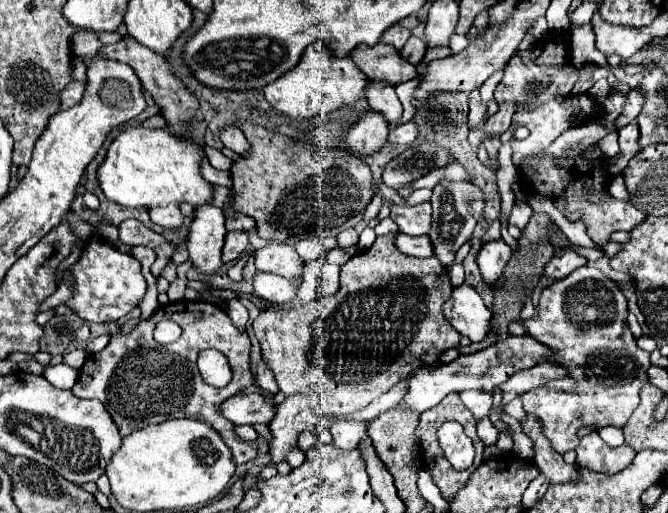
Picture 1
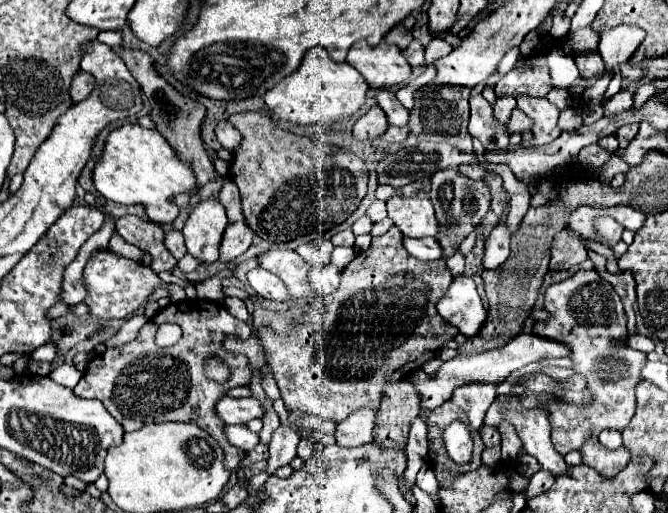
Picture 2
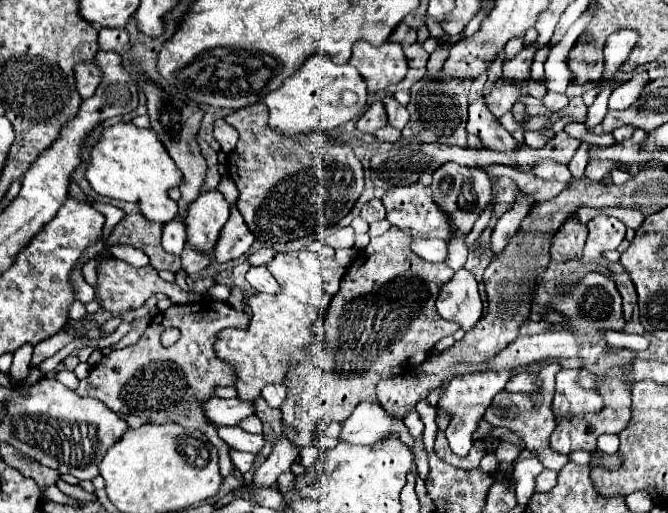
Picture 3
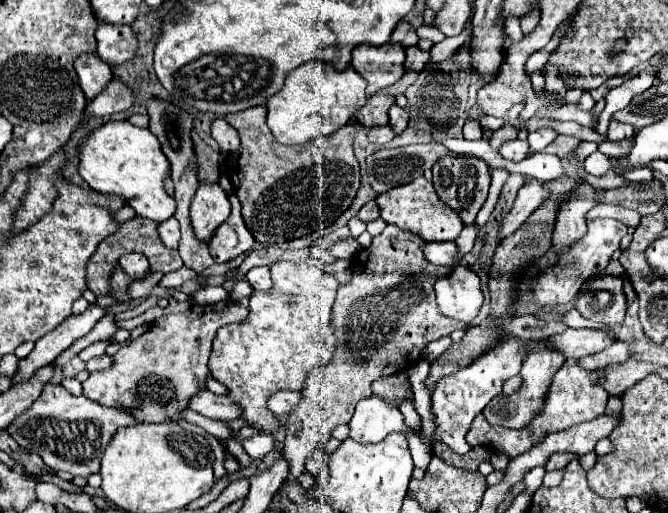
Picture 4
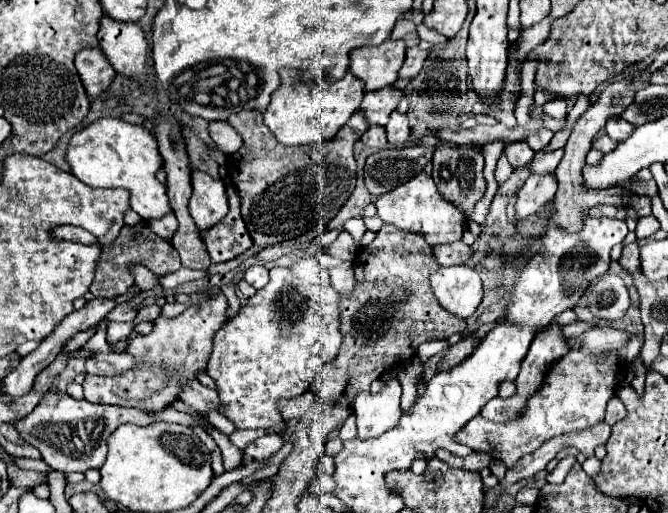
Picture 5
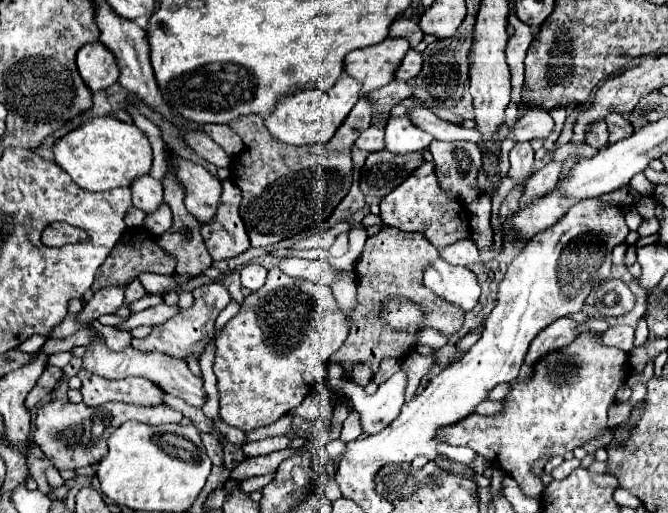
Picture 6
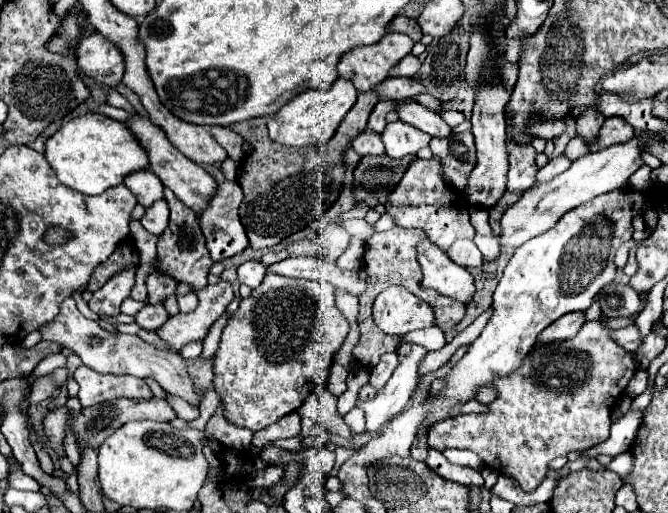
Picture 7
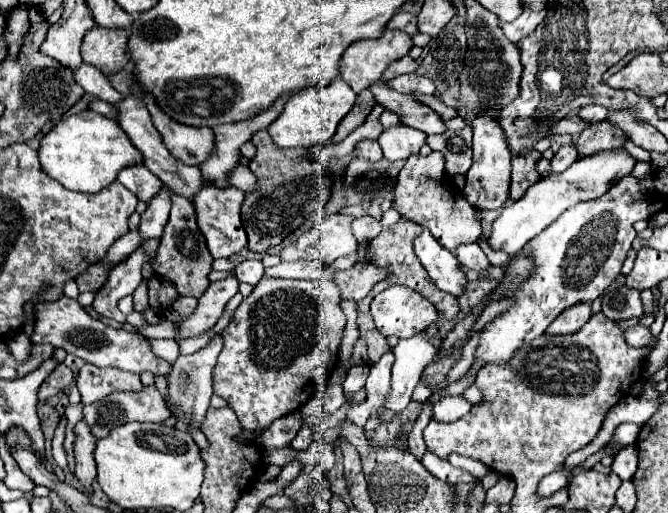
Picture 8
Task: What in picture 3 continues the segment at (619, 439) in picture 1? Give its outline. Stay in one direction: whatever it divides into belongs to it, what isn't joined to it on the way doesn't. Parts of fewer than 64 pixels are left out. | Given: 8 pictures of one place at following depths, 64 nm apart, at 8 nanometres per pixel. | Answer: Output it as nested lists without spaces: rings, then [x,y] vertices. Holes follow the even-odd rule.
[[[602,434],[598,438],[598,450],[604,452],[604,454],[616,454],[618,452],[618,438],[612,436],[612,434]]]

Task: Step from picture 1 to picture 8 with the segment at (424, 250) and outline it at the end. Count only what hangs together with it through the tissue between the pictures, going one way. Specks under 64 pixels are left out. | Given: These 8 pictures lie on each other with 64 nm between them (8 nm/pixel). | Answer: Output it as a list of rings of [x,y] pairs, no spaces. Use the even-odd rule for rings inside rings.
[[[474,242],[474,244],[464,244],[464,246],[460,246],[458,250],[456,250],[456,254],[458,254],[458,262],[462,264],[462,266],[466,266],[466,268],[472,268],[472,270],[476,270],[476,272],[480,272],[480,270],[488,270],[492,264],[488,262],[488,258],[486,258],[486,254],[482,252],[482,248]]]

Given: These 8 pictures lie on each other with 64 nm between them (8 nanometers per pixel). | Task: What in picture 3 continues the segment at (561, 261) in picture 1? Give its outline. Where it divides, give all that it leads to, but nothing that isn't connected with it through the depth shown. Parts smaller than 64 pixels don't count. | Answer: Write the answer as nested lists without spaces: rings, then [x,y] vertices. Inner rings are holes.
[[[576,214],[568,216],[560,230],[552,238],[550,254],[554,260],[574,260],[580,256],[584,242],[588,236],[588,228],[578,220]]]

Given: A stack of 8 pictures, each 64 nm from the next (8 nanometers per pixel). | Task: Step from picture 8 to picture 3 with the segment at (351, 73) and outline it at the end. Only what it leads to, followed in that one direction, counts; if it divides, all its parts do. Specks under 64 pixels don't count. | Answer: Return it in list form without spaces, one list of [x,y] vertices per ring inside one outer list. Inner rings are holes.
[[[360,40],[352,48],[350,64],[366,80],[368,92],[376,92],[390,84],[398,84],[408,70],[402,46],[396,42],[386,42],[376,48]]]

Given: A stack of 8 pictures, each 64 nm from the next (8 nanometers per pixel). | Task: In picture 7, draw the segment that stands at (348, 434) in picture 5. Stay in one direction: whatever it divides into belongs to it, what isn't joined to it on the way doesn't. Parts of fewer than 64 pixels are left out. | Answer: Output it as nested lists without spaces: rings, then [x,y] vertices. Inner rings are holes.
[[[352,408],[346,416],[344,416],[344,422],[352,428],[354,434],[362,434],[364,432],[364,422],[366,422],[366,416],[360,408]]]

